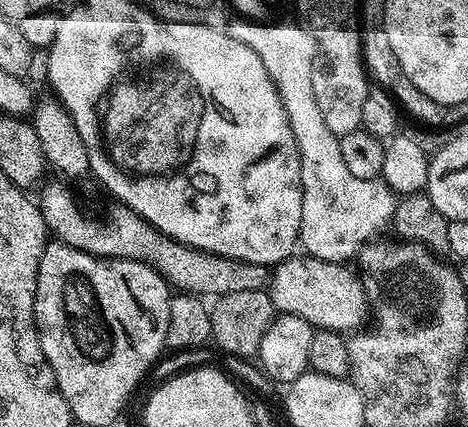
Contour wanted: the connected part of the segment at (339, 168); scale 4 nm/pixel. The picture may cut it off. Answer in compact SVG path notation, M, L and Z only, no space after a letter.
M238 16L229 23L228 32L232 36L232 40L240 40L240 44L245 44L247 48L252 48L252 52L256 52L256 56L260 56L260 60L264 63L264 69L267 70L268 76L272 76L272 84L276 84L276 92L280 96L280 100L284 104L284 112L288 112L288 124L292 124L292 136L296 136L296 148L300 152L300 180L302 181L302 207L300 208L300 239L301 249L306 249L305 253L311 258L319 258L320 260L328 260L329 262L349 263L349 258L354 258L362 250L365 242L370 242L382 229L390 226L390 221L394 215L394 203L396 195L386 187L386 183L381 178L373 178L372 180L356 180L356 176L352 176L352 172L348 172L348 167L344 165L344 160L340 156L340 144L338 143L339 135L332 133L328 129L328 124L324 124L324 116L320 116L320 107L316 105L316 95L312 89L312 64L314 63L313 53L298 54L298 30L294 26L268 26L265 21L251 21L244 17Z

